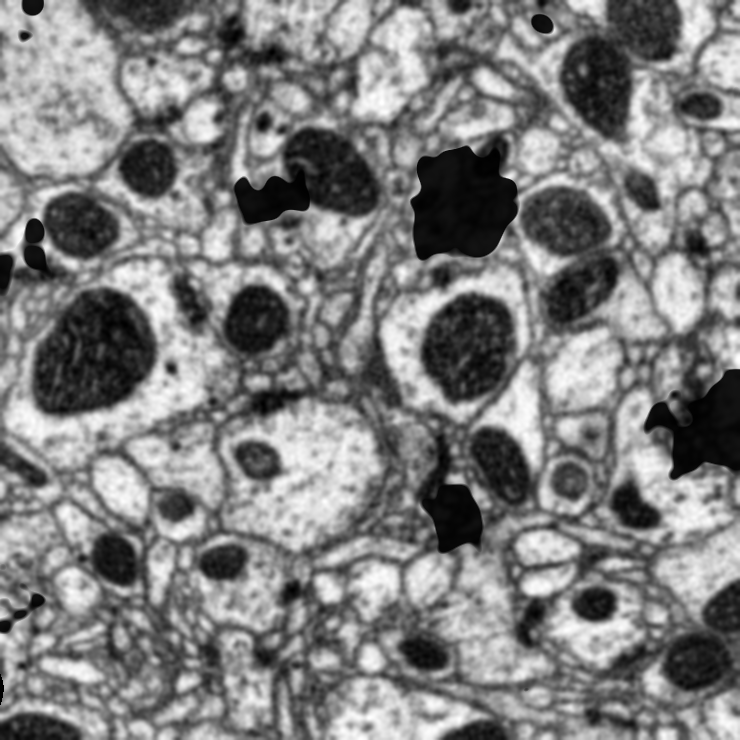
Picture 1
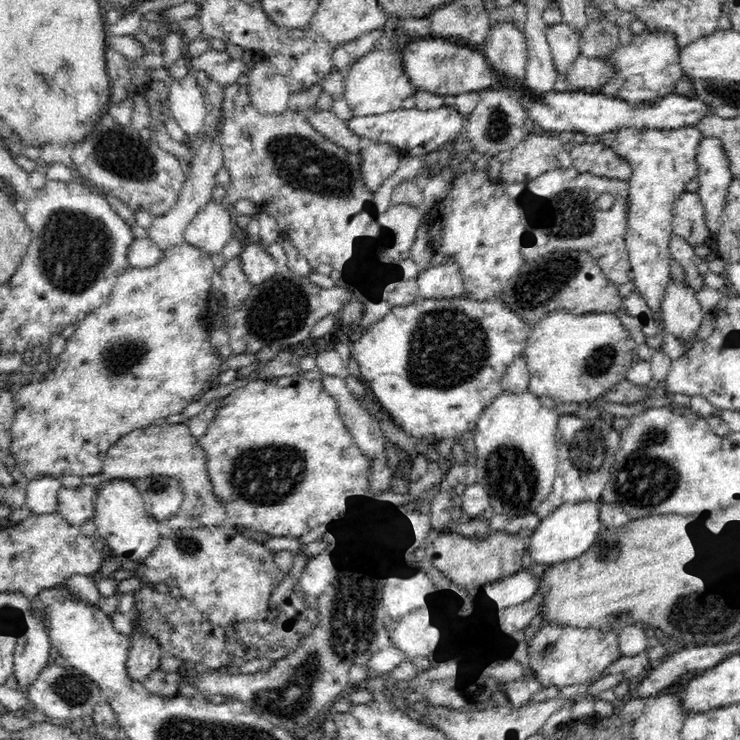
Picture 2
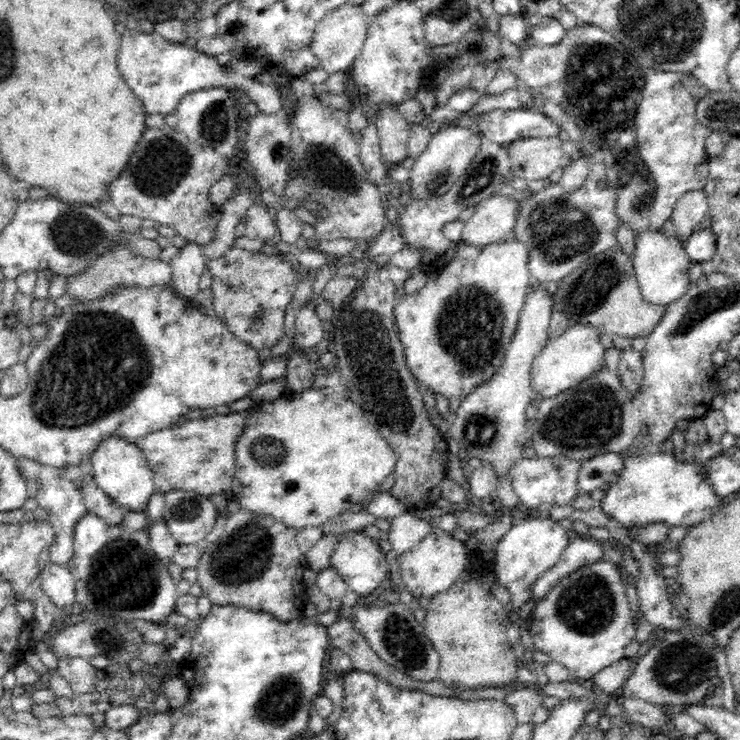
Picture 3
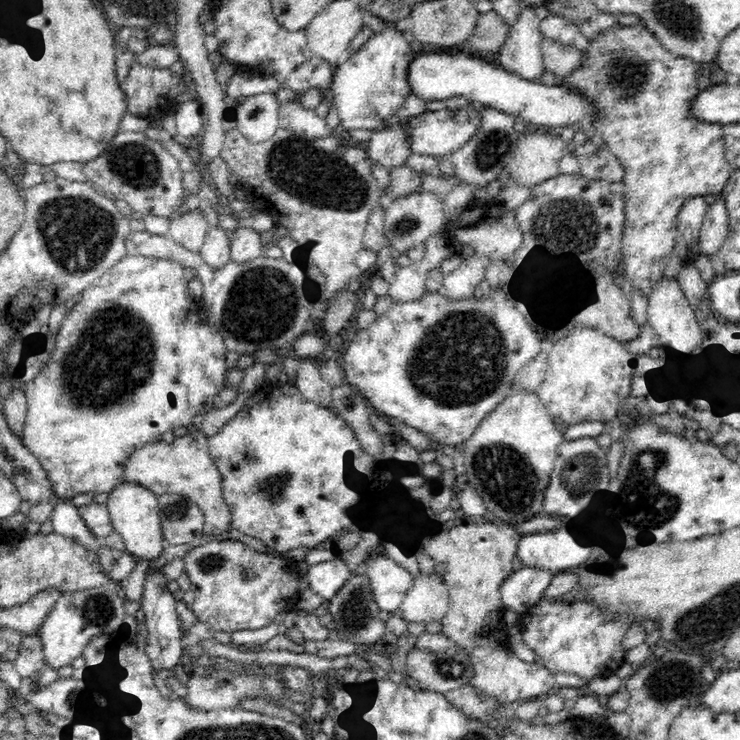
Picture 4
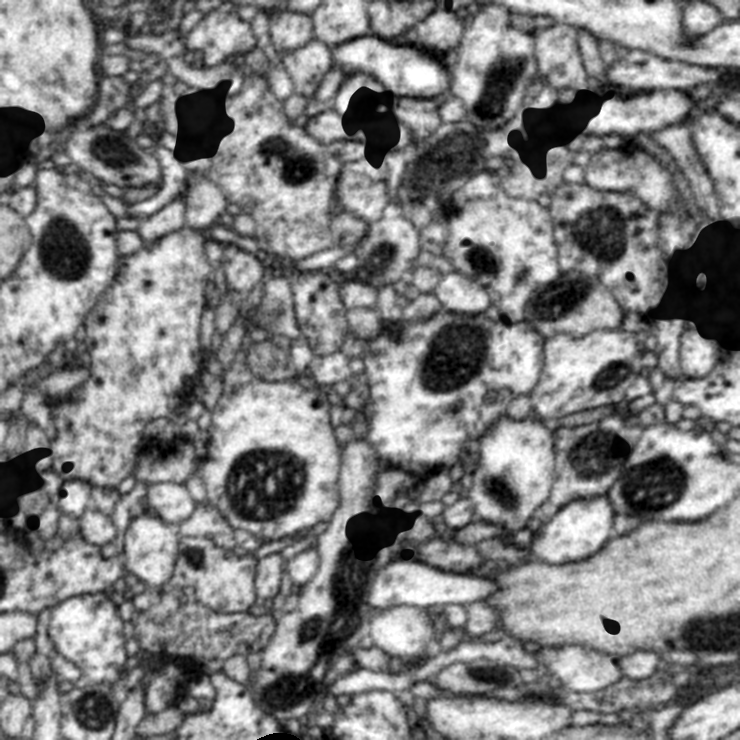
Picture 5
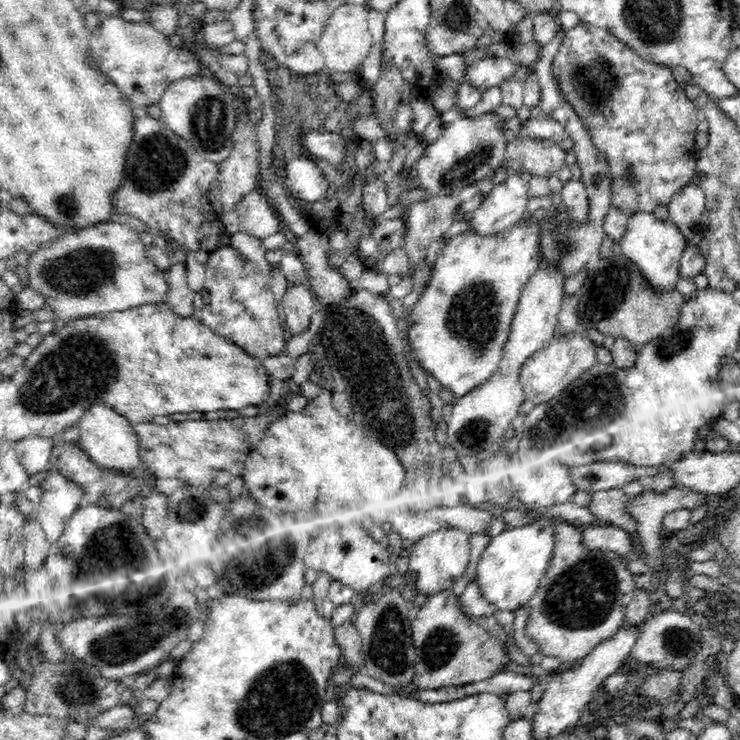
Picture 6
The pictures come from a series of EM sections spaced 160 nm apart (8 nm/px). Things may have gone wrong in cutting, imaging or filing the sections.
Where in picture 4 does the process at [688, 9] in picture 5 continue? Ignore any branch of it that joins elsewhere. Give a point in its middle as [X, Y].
[645, 98]

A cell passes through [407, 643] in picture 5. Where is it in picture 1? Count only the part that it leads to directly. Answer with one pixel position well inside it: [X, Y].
[430, 576]

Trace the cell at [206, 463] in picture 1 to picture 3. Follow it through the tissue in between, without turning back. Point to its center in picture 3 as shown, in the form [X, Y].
[199, 456]

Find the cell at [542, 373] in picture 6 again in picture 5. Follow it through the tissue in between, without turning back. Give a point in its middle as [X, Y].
[582, 374]

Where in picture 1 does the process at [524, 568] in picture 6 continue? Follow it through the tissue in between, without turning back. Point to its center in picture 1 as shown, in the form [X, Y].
[545, 547]

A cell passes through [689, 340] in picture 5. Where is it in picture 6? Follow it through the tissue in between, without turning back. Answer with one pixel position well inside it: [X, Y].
[654, 248]

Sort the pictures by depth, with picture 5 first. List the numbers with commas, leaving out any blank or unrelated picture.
5, 2, 4, 1, 3, 6

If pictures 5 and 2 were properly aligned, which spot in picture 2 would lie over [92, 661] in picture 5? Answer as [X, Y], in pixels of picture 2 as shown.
[73, 642]

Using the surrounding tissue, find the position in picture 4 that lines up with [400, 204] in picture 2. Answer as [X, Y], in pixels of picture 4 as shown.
[399, 208]

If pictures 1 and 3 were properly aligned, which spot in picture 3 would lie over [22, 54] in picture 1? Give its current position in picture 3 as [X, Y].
[28, 36]

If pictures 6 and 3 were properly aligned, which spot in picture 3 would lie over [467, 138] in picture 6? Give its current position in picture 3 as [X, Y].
[464, 132]

